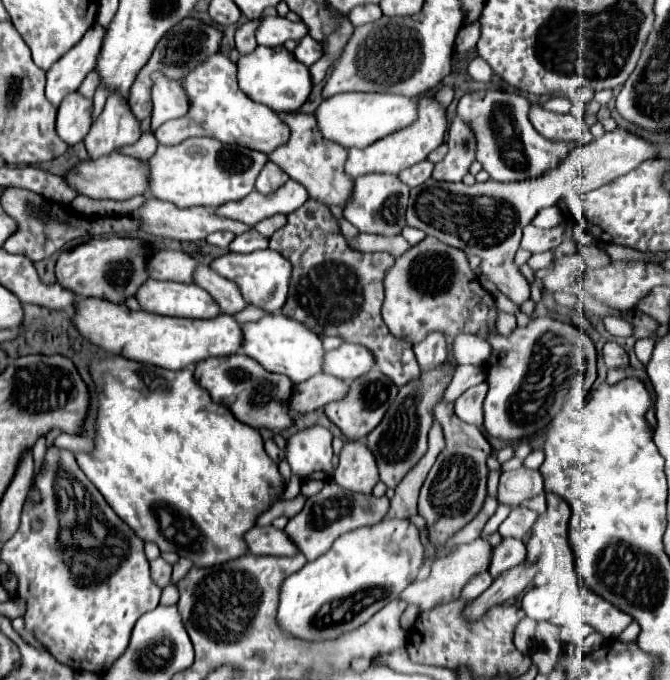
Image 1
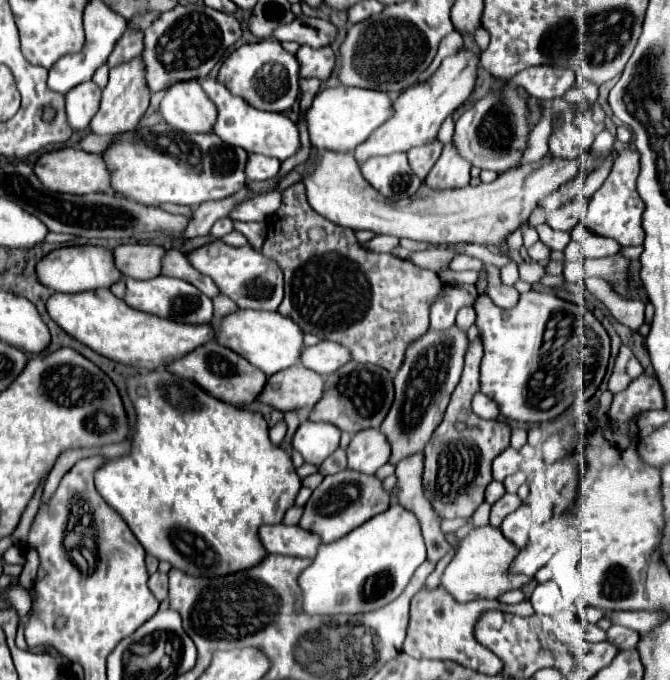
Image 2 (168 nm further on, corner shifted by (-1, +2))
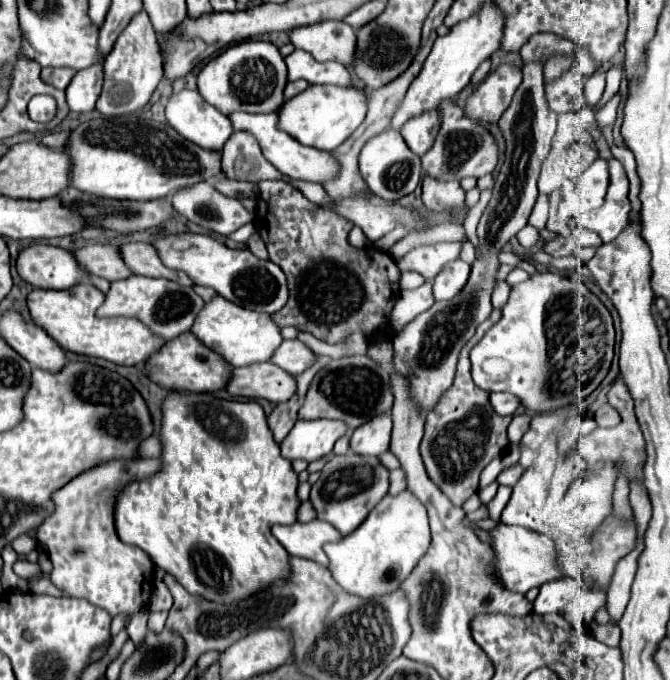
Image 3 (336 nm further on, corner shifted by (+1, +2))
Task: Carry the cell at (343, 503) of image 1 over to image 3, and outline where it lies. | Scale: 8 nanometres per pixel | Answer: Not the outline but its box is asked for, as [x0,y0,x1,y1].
[310,452,388,536]

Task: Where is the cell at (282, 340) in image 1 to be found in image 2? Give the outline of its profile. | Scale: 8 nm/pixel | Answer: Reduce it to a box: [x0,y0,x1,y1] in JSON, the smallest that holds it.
[218,310,304,376]

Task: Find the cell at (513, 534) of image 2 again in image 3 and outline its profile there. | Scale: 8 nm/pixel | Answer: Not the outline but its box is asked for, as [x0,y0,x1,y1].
[502,468,548,532]

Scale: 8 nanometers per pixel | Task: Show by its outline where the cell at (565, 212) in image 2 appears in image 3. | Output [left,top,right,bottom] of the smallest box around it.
[558,158,610,222]

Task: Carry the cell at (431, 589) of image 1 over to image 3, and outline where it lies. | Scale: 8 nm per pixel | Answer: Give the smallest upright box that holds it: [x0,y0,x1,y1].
[492,524,564,594]

